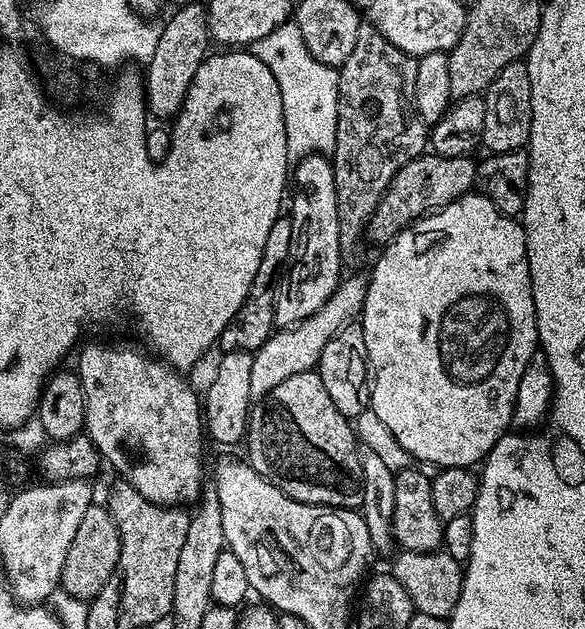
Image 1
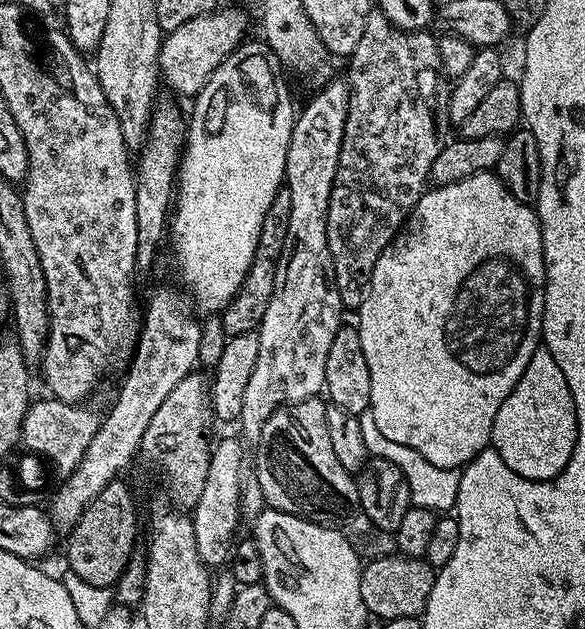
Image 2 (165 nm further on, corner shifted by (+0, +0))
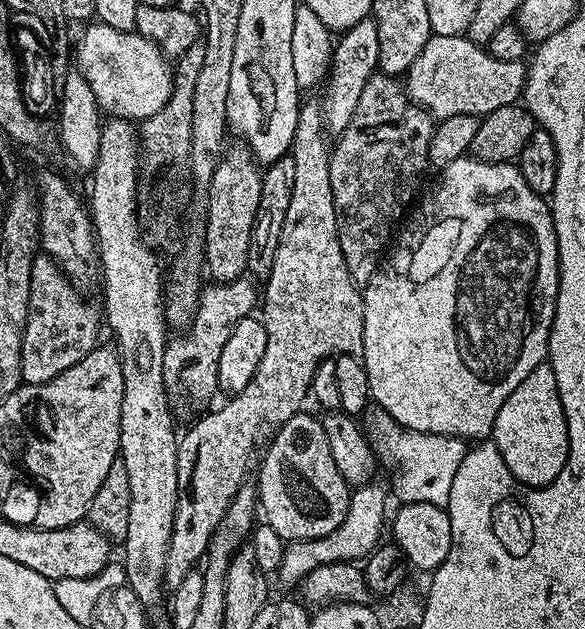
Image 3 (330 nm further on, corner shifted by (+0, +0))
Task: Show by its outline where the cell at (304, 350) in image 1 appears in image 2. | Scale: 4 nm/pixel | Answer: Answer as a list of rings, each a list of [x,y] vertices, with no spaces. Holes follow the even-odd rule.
[[[228,436],[213,445],[209,456],[211,460],[206,472],[205,489],[192,509],[191,518],[199,558],[208,567],[215,568],[222,563],[225,565],[231,557],[236,524],[240,522],[239,500],[244,481],[244,448],[238,439]]]

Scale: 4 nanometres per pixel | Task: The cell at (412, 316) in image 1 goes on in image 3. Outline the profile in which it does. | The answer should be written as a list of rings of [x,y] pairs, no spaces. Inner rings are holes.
[[[465,154],[439,169],[438,176],[440,181],[437,182],[436,189],[425,198],[424,204],[417,203],[411,209],[412,217],[410,212],[407,217],[408,225],[400,236],[400,244],[391,245],[370,282],[363,285],[365,340],[362,359],[370,382],[371,399],[384,408],[386,414],[394,418],[394,422],[415,432],[456,436],[465,442],[480,442],[491,437],[494,420],[506,398],[518,389],[520,382],[545,363],[560,281],[558,242],[549,201],[528,185],[515,163],[491,164]]]

